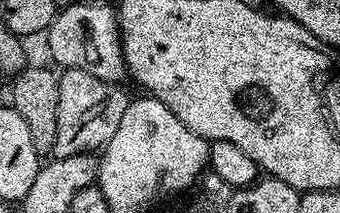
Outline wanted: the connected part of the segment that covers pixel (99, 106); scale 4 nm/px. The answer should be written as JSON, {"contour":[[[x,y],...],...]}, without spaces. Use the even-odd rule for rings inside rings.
{"contour":[[[64,69],[58,77],[58,131],[54,131],[51,156],[69,157],[107,145],[114,131],[118,131],[118,123],[122,123],[122,115],[126,115],[126,107],[130,100],[129,94],[124,94],[120,88],[119,84],[98,79],[98,75],[90,75],[90,71]]]}

